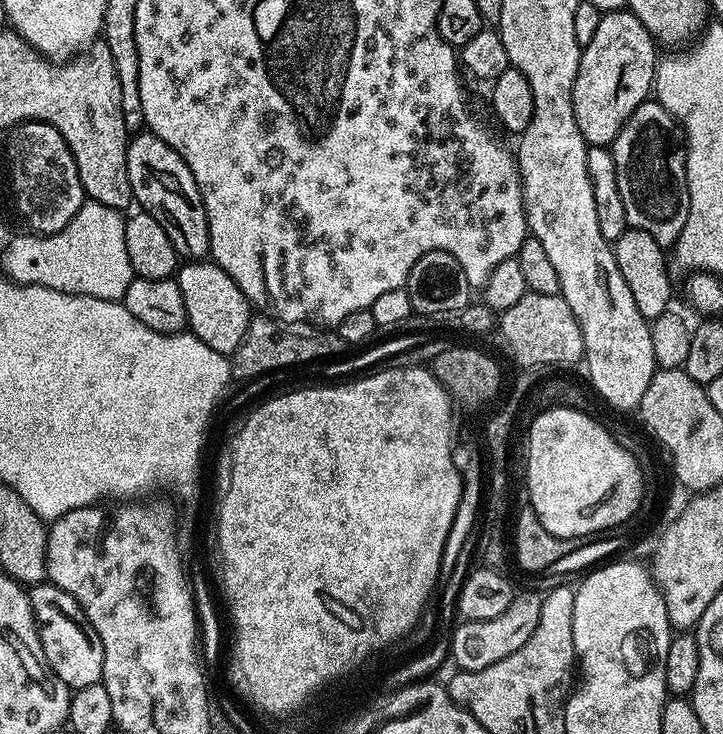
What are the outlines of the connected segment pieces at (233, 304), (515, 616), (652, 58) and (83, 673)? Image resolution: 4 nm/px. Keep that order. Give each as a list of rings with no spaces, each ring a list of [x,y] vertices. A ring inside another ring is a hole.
[[[208,258],[181,263],[174,279],[178,290],[182,290],[182,302],[186,304],[187,331],[206,342],[210,350],[218,350],[224,356],[231,357],[238,342],[242,342],[254,315],[246,294],[238,290],[238,282],[234,282],[226,270]]]
[[[517,591],[510,606],[506,606],[506,610],[498,614],[498,618],[457,623],[450,632],[451,663],[456,663],[455,667],[461,672],[473,672],[486,670],[486,666],[494,666],[494,662],[502,662],[502,658],[510,658],[510,654],[514,654],[514,650],[518,650],[518,646],[523,646],[526,638],[534,634],[534,626],[538,626],[538,618],[542,615],[543,601],[541,593]]]
[[[627,10],[605,12],[598,22],[598,31],[589,44],[583,45],[580,54],[578,74],[574,78],[574,119],[578,121],[578,130],[582,130],[582,138],[594,148],[608,148],[622,130],[622,126],[638,110],[644,100],[649,99],[654,88],[656,69],[658,67],[657,41],[642,26],[642,22],[634,13]]]
[[[41,582],[35,585],[27,593],[27,597],[28,607],[36,619],[38,648],[42,653],[45,665],[50,669],[52,675],[57,676],[61,684],[64,684],[70,690],[101,683],[102,642],[98,638],[98,634],[94,634],[94,626],[90,626],[82,606],[78,606],[78,602],[74,602],[74,598],[70,594],[66,594],[66,590],[54,586],[50,582]]]

